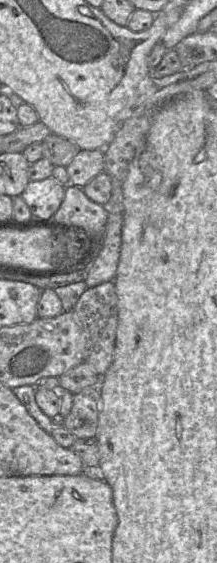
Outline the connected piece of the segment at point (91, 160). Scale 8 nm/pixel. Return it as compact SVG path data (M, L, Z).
M80 150L66 166L71 185L83 188L104 171L104 150Z

